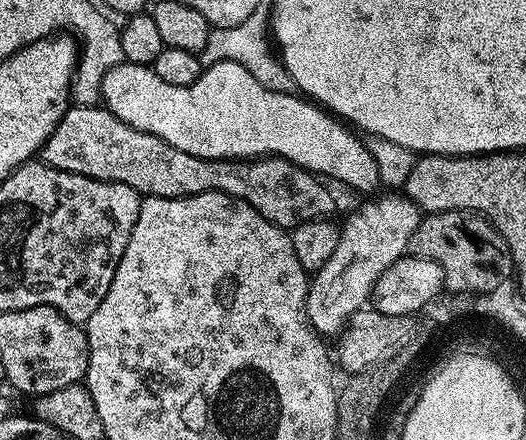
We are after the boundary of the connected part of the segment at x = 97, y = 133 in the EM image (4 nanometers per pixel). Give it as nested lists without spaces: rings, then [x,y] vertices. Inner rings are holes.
[[[74,104],[69,108],[41,146],[39,157],[44,164],[59,171],[127,183],[127,187],[145,197],[222,193],[255,207],[263,219],[286,231],[305,221],[332,218],[337,209],[329,194],[330,186],[287,159],[279,156],[254,157],[247,161],[199,159],[199,155],[187,155],[187,151],[179,151],[179,147],[171,147],[171,143],[163,143],[163,139],[123,123],[110,109],[97,105]]]

